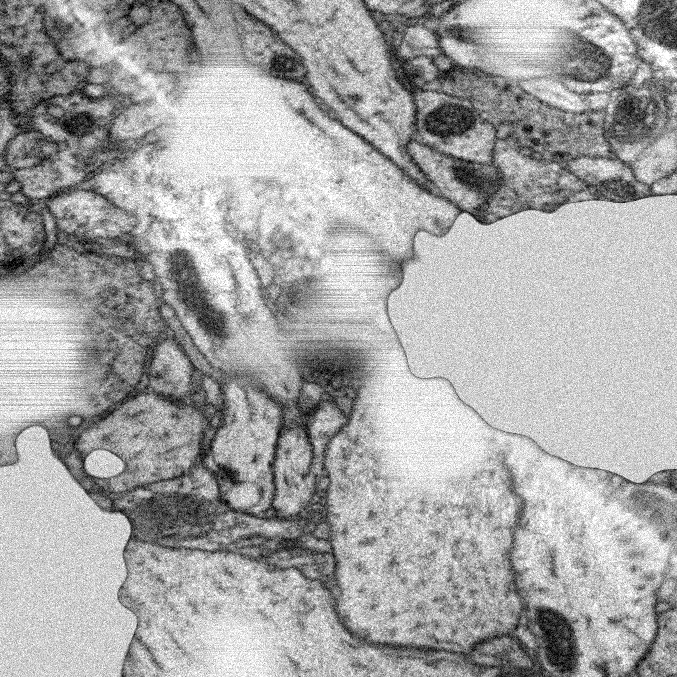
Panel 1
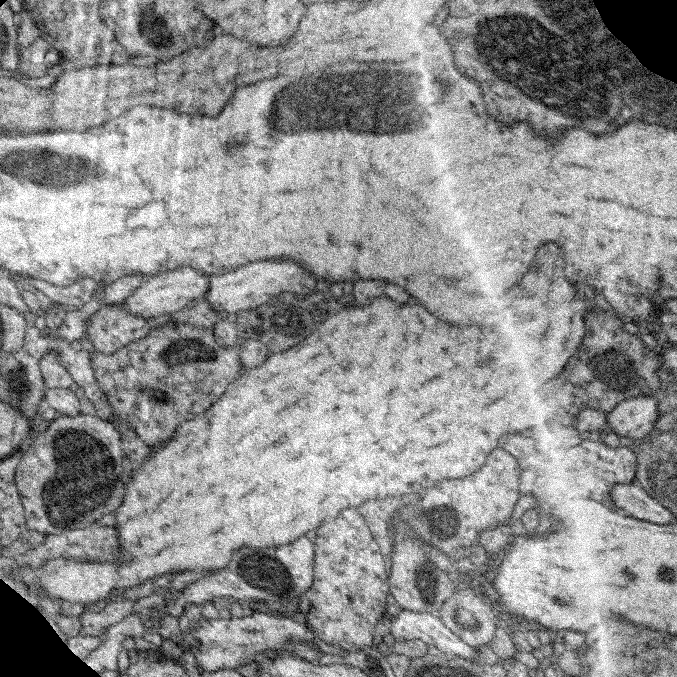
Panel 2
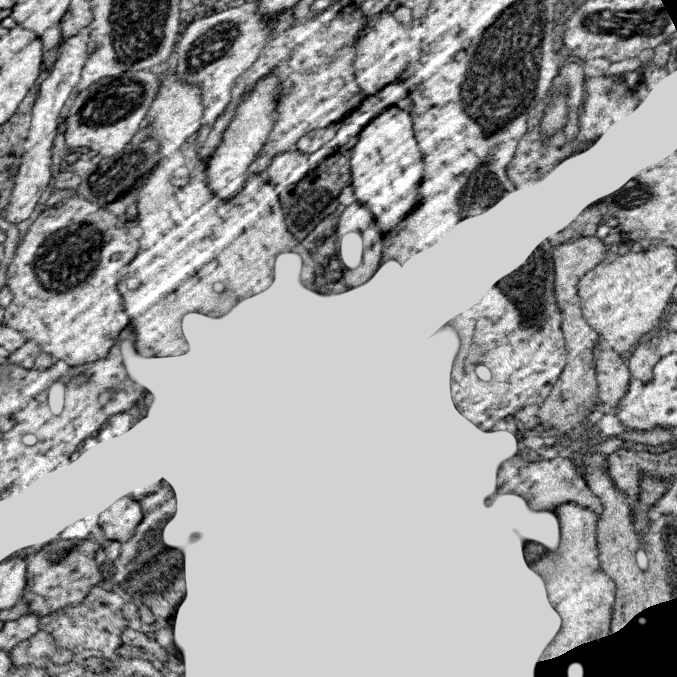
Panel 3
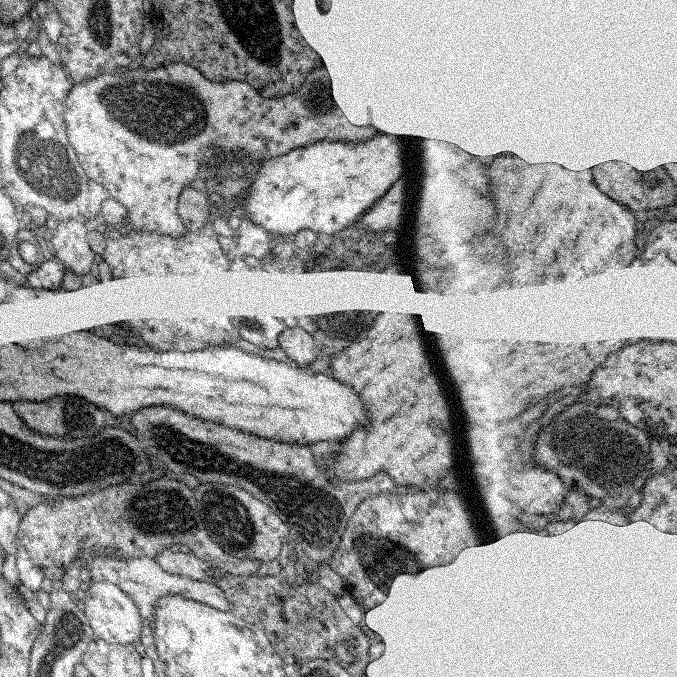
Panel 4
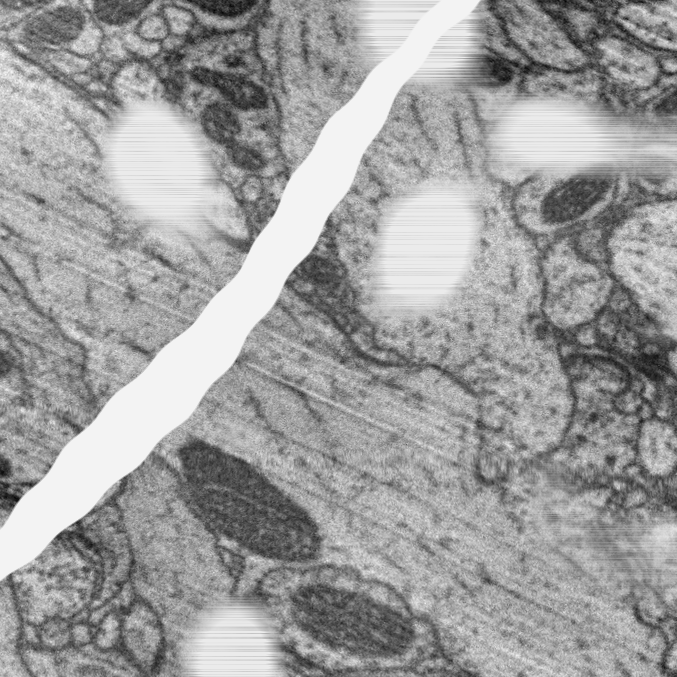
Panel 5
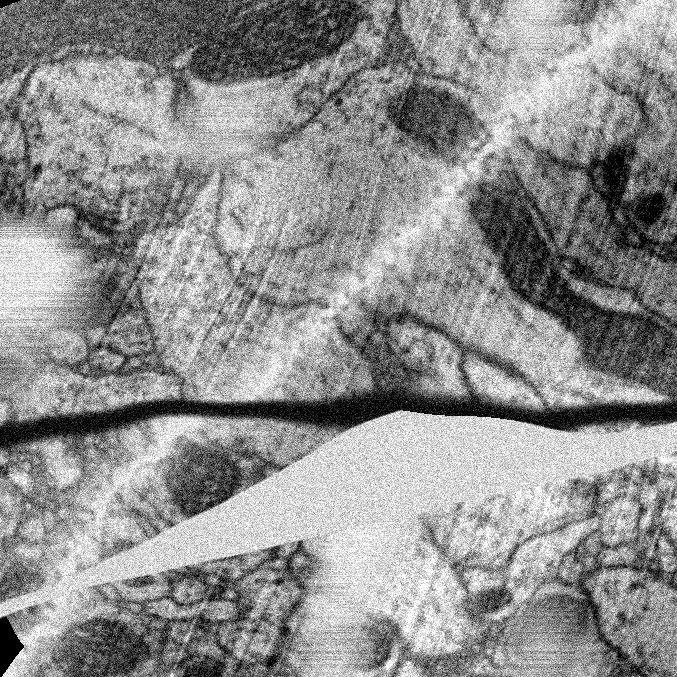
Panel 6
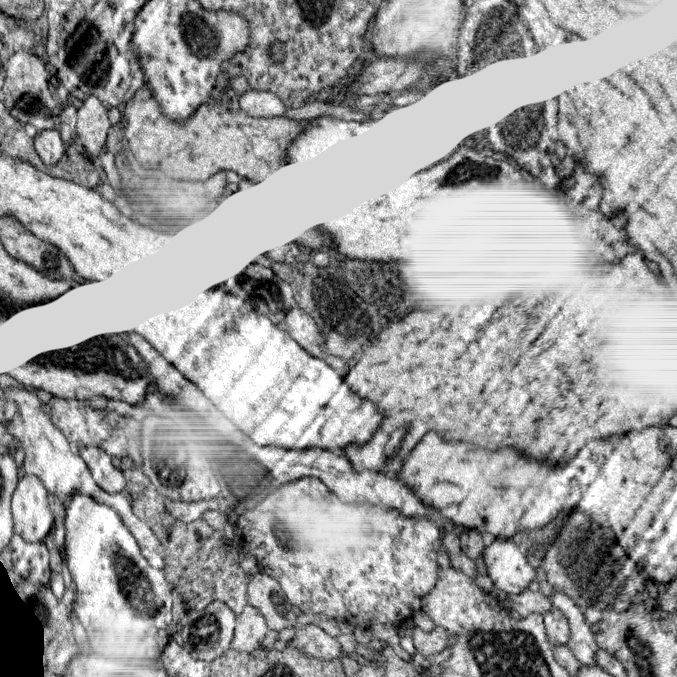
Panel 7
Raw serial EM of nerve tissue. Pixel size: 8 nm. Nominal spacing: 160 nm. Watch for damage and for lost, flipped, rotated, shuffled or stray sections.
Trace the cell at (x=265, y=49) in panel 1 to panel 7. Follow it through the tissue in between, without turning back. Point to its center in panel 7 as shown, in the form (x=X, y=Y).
(x=50, y=261)

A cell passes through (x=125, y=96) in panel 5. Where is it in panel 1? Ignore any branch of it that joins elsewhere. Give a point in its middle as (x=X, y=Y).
(x=240, y=457)

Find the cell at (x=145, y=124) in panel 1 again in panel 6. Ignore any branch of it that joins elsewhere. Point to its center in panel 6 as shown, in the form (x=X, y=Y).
(x=620, y=524)

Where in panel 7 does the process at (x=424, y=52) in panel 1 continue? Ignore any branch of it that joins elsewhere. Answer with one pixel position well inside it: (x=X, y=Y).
(x=100, y=463)

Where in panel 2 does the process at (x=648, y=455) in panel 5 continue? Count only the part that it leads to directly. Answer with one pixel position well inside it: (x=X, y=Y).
(x=635, y=416)

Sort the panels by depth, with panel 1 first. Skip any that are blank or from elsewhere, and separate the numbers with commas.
1, 7, 4, 3, 6, 2, 5

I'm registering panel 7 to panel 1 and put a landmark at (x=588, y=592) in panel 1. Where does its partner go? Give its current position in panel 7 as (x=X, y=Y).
(x=673, y=493)

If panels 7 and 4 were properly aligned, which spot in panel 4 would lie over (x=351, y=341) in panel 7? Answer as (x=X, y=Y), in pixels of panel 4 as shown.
(x=359, y=337)

